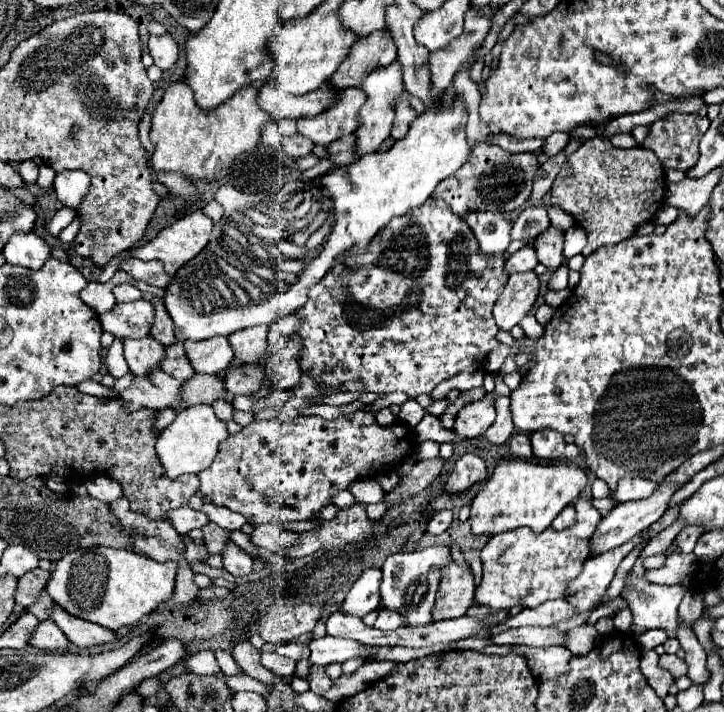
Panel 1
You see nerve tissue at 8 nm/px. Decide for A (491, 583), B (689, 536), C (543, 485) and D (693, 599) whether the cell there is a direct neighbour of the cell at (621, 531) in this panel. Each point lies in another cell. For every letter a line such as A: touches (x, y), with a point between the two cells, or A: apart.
A: touches (590, 536)
B: apart
C: apart
D: apart

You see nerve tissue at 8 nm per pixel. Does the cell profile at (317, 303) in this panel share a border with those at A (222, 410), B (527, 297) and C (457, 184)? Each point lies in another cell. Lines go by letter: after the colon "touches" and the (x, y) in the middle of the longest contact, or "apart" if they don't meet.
A: apart
B: touches (496, 301)
C: touches (448, 206)

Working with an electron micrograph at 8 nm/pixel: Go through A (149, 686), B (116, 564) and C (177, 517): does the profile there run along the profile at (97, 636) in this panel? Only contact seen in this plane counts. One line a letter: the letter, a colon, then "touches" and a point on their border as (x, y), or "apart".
A: apart
B: touches (83, 619)
C: apart

